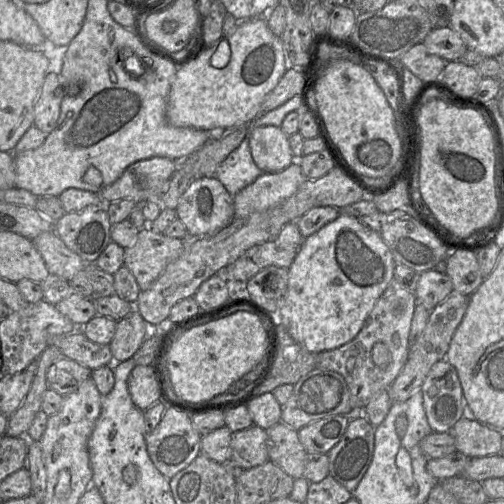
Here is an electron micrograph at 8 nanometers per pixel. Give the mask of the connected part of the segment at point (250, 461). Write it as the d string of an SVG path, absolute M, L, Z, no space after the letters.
M252 425L232 432L230 442L232 457L242 468L249 469L269 461L266 430Z

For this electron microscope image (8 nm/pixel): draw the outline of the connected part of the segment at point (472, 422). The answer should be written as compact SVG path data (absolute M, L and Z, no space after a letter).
M462 417L450 429L458 452L470 457L499 454L503 434L473 417Z

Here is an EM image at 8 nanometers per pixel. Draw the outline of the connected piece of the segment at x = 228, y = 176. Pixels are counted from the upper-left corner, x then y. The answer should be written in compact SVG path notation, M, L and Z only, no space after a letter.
M250 130L239 147L227 156L215 173L215 177L224 185L231 196L235 196L264 173L257 167L252 158L249 141Z

